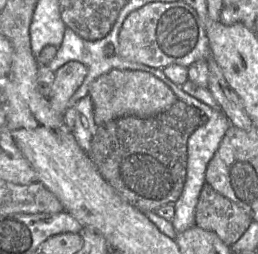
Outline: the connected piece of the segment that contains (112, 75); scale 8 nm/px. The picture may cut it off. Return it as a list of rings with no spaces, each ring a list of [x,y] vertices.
[[[113,69],[102,74],[90,84],[89,95],[93,102],[93,114],[97,126],[127,115],[140,118],[153,117],[178,100],[171,88],[163,81],[139,70]]]

